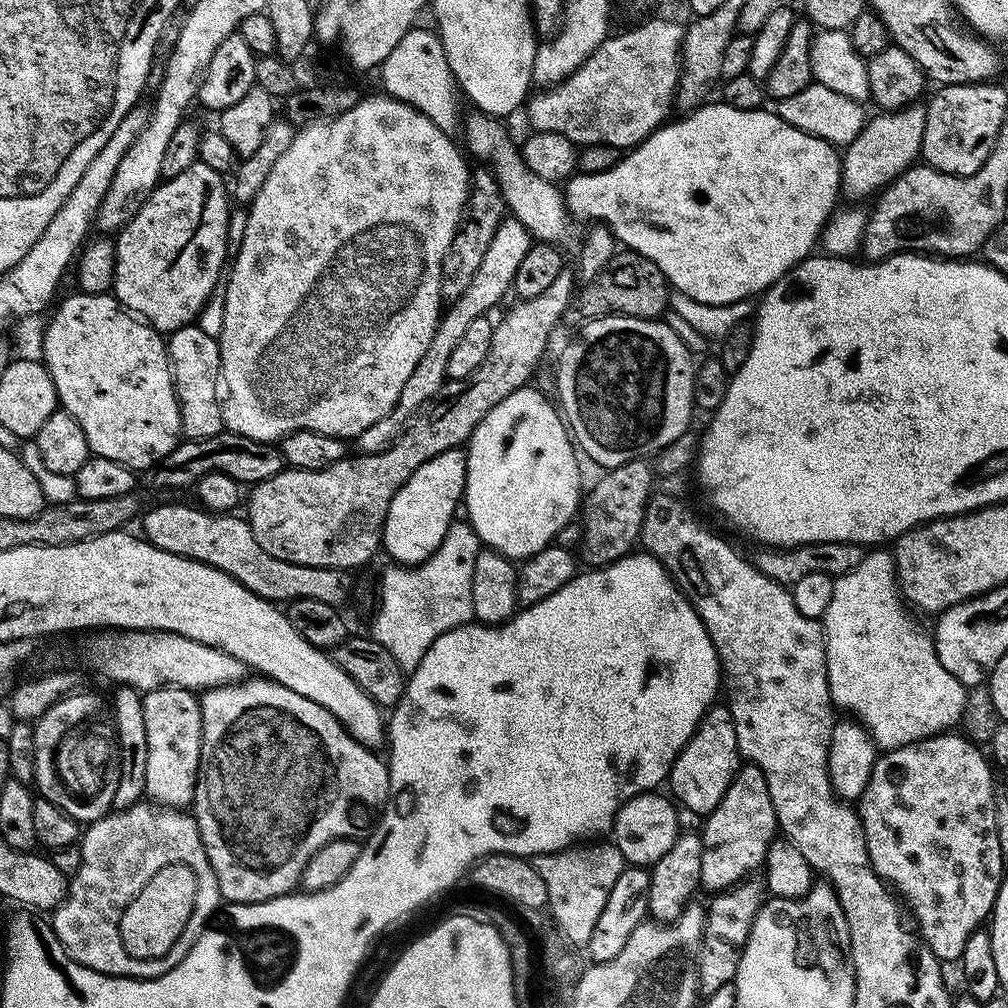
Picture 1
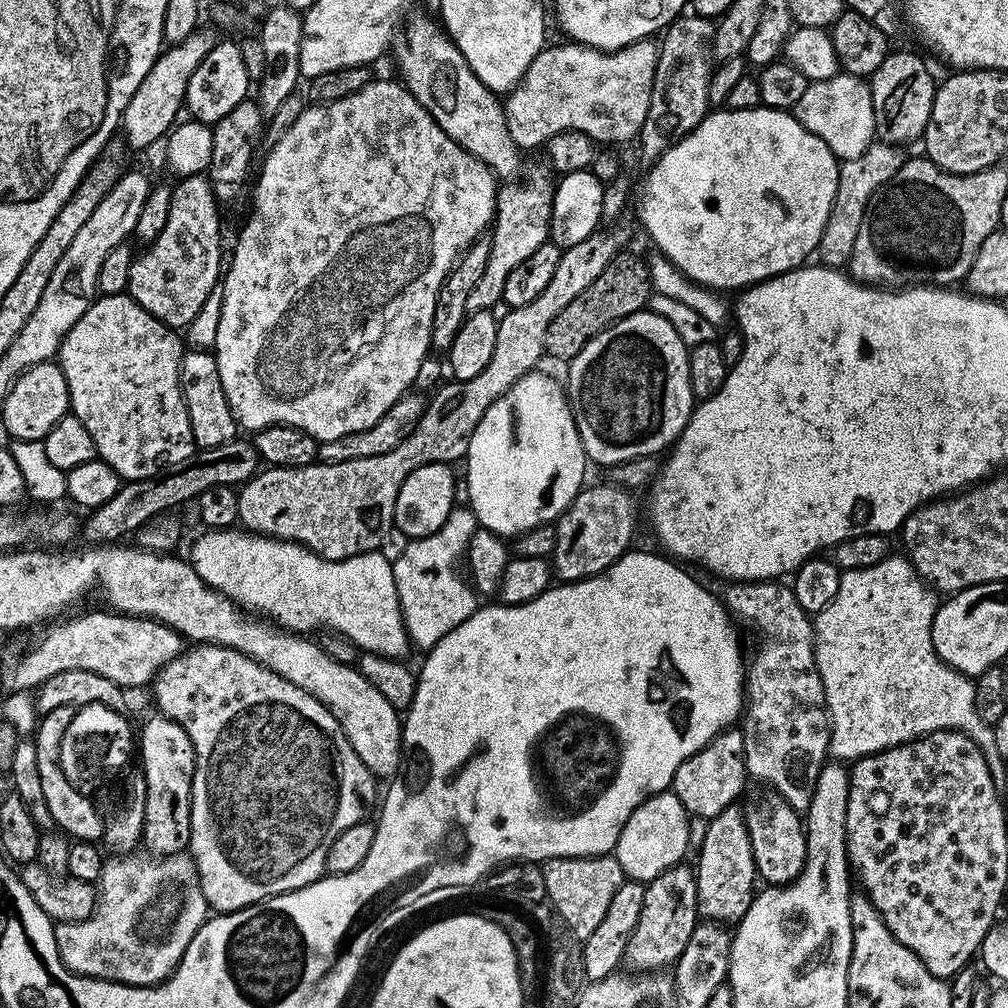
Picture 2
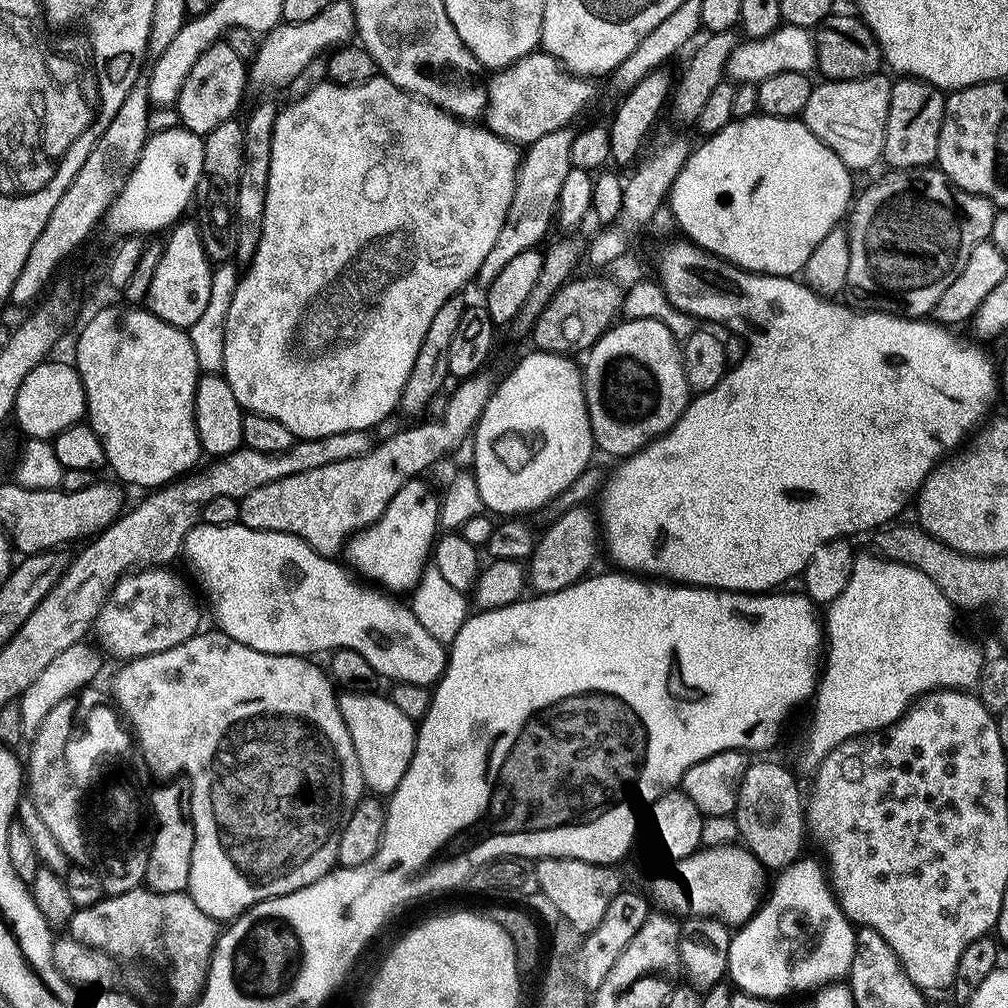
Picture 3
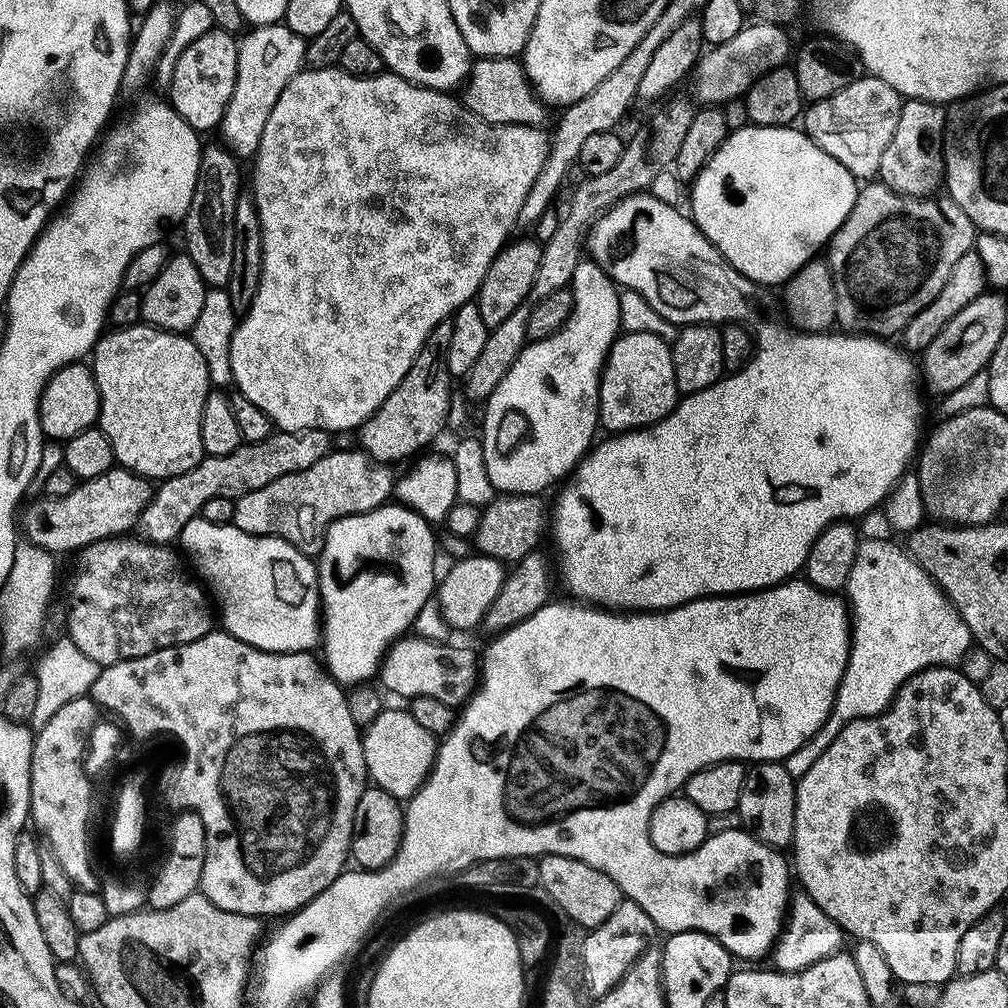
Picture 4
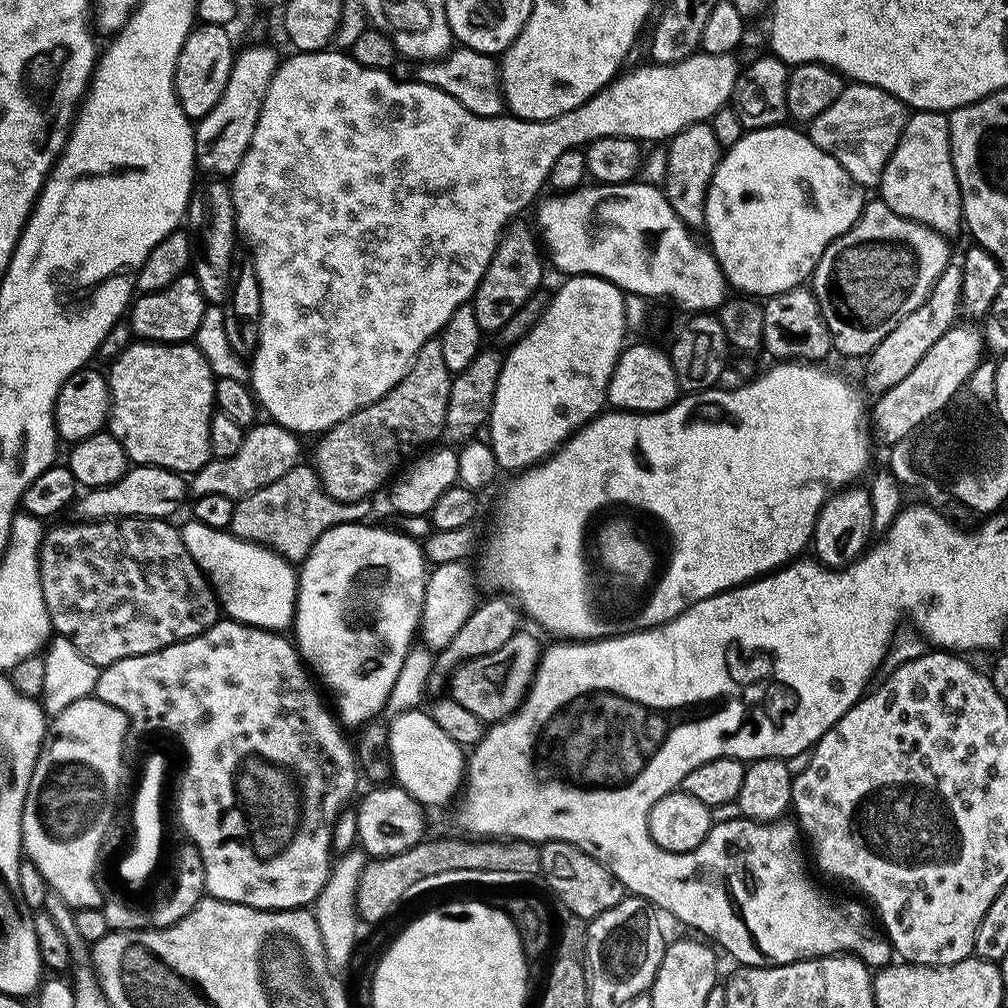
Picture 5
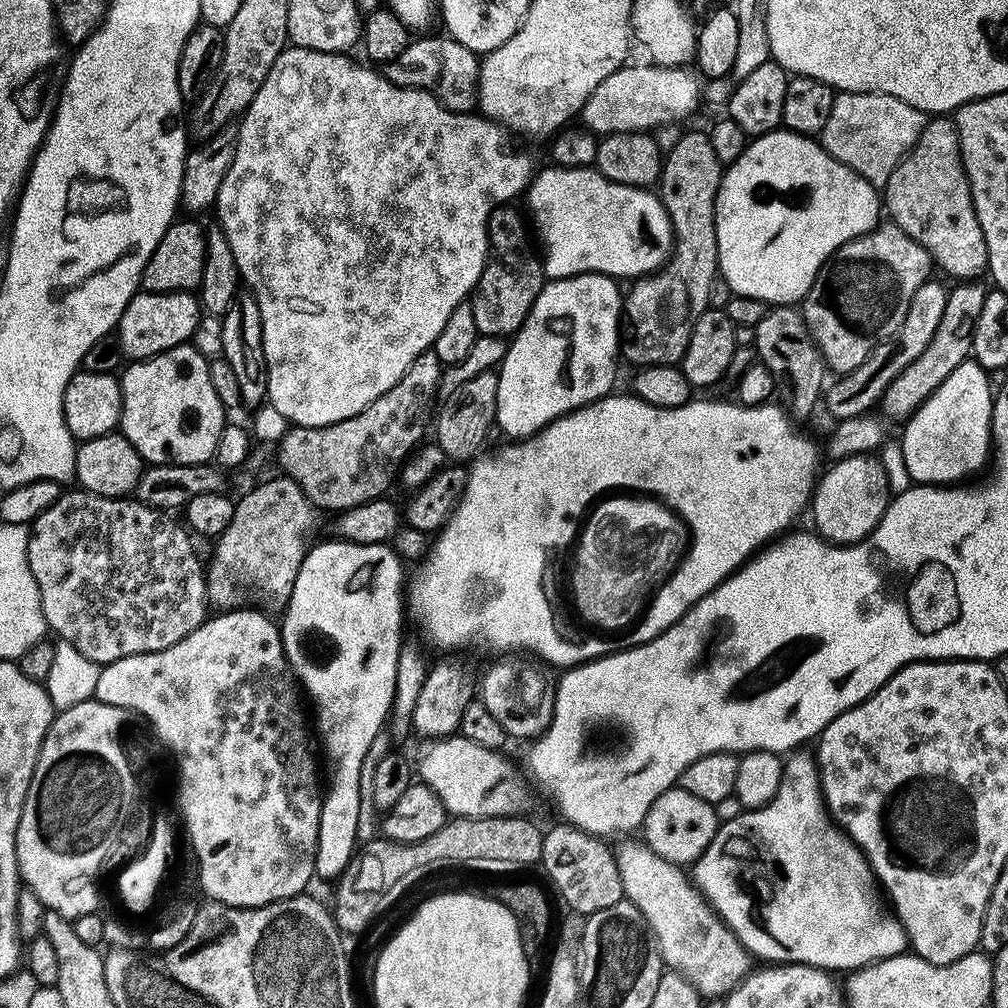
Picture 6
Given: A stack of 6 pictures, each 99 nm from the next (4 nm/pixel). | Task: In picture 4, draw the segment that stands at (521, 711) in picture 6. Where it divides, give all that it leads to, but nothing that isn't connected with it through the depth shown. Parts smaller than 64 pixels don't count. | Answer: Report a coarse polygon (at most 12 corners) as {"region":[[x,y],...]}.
{"region":[[405,635],[379,683],[463,705],[478,684],[468,648]]}

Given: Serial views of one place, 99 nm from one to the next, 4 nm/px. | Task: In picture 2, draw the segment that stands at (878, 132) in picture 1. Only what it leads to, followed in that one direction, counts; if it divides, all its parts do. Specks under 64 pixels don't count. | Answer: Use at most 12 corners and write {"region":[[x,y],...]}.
{"region":[[873,142],[840,164],[818,249],[843,269],[870,198],[902,170],[895,144]]}

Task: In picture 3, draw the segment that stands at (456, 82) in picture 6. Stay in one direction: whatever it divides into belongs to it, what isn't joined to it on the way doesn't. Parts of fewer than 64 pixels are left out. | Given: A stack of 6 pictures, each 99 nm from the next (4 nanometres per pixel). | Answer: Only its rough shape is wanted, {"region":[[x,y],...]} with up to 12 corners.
{"region":[[550,53],[487,77],[483,123],[517,146],[569,127],[596,88]]}

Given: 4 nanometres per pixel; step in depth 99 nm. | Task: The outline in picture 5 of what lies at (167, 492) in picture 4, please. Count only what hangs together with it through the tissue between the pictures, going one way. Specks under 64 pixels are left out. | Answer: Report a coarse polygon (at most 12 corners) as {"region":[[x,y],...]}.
{"region":[[257,422],[230,458],[191,473],[191,495],[238,501],[302,460],[301,437]]}

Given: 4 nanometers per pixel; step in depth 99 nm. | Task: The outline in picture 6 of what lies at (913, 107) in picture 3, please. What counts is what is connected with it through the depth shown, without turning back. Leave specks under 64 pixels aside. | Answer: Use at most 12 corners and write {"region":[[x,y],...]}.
{"region":[[955,119],[924,125],[882,204],[956,282],[988,267]]}

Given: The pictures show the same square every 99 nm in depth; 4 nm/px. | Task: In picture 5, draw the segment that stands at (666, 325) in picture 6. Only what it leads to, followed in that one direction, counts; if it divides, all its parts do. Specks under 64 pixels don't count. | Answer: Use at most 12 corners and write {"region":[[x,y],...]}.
{"region":[[711,123],[667,141],[662,191],[690,230],[704,228],[722,149]]}

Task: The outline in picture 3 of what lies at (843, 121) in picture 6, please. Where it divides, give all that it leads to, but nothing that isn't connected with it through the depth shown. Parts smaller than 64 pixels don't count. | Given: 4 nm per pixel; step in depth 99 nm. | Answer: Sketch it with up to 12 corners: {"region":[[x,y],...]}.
{"region":[[824,80],[805,126],[849,170],[880,164],[893,81]]}

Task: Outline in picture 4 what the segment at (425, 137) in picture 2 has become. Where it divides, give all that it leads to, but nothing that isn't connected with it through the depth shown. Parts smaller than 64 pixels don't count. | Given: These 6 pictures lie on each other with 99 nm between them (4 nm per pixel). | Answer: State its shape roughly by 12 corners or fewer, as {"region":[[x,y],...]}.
{"region":[[305,67],[254,157],[235,391],[359,429],[549,133]]}

